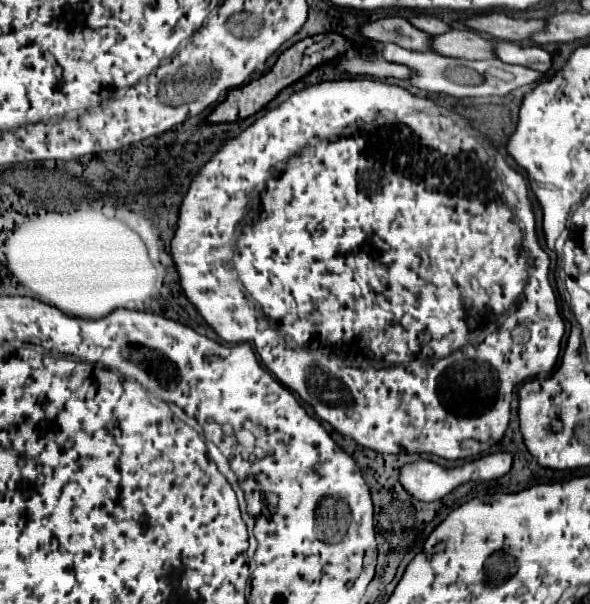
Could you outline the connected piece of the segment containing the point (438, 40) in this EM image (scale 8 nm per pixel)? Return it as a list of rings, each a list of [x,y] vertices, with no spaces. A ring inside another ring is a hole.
[[[448,30],[440,36],[432,36],[430,38],[430,46],[436,54],[440,56],[450,56],[450,58],[468,58],[468,60],[488,60],[488,58],[496,58],[492,56],[492,42],[480,38],[476,32],[470,30]]]

